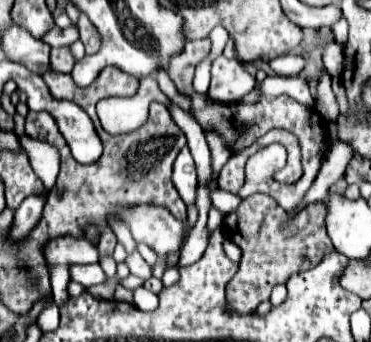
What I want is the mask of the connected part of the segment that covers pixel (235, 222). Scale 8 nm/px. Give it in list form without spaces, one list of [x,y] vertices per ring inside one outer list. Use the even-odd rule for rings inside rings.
[[[252,194],[236,212],[228,214],[224,218],[224,232],[242,248],[240,270],[228,284],[228,306],[236,312],[240,310],[242,314],[256,310],[260,302],[270,298],[272,286],[288,282],[294,272],[316,266],[324,254],[332,252],[334,246],[326,234],[324,216],[326,208],[322,202],[316,202],[302,210],[288,226],[284,226],[282,222],[286,222],[288,214],[268,194]]]

